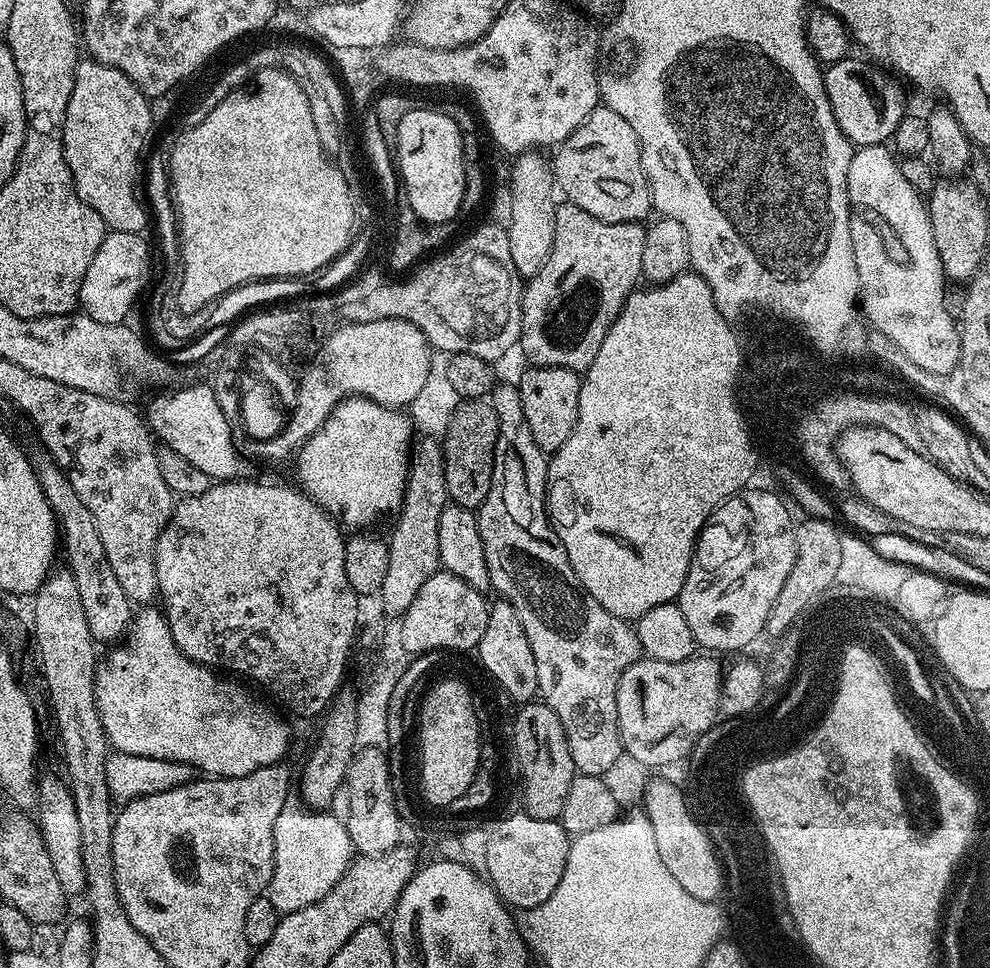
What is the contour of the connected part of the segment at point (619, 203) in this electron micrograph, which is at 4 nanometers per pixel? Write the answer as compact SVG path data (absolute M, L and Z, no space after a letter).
M596 107L591 114L575 128L555 149L556 157L551 157L552 174L557 189L564 191L563 199L567 203L586 210L594 218L611 224L634 224L648 219L648 212L653 211L652 191L648 185L648 176L644 173L640 157L640 143L634 134L634 126L614 114L614 110Z

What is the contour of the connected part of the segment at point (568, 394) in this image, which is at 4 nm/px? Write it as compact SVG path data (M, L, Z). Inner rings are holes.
M525 367L525 372L518 379L522 410L526 410L526 426L530 426L530 434L534 434L534 442L545 454L557 452L574 434L574 426L578 418L578 398L580 397L581 373L569 368Z

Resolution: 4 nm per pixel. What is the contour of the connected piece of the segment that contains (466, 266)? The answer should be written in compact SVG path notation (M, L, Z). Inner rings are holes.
M484 224L481 228L474 229L465 240L458 241L449 252L438 255L433 255L429 264L421 263L407 277L403 287L385 286L380 288L380 292L372 292L372 296L380 300L380 316L385 320L405 320L418 326L429 345L436 350L441 348L444 354L461 352L496 362L499 356L504 356L511 348L517 347L522 322L522 277L514 266L514 258L510 258L507 227Z

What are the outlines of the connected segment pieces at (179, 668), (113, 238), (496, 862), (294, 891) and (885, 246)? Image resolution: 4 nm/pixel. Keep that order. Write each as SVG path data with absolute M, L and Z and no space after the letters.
M148 606L135 613L130 625L131 631L136 631L136 644L128 644L125 648L116 648L108 657L101 659L96 665L96 705L98 706L98 718L102 722L102 730L106 730L106 738L109 745L117 752L126 754L142 754L146 758L162 758L163 760L173 760L188 764L194 770L202 771L212 778L223 778L225 776L245 776L259 768L265 768L271 764L281 763L288 752L288 728L284 725L284 720L276 712L271 712L260 700L255 700L246 689L240 684L235 684L232 680L219 680L217 673L213 669L203 665L195 664L178 650L174 638L170 634L168 619L164 617L163 611L159 607Z
M109 231L104 237L102 246L98 246L98 254L86 266L86 276L82 278L80 287L79 307L82 312L98 322L108 324L123 324L129 318L128 311L136 304L144 283L148 280L148 244L145 237L138 232L114 232Z
M525 819L511 820L503 824L492 840L488 853L482 857L486 879L501 900L513 909L523 910L538 906L546 902L546 898L554 894L558 882L562 882L562 870L566 870L568 861L569 843L570 833L559 819L537 823Z
M289 802L282 806L274 826L274 874L267 897L276 911L297 912L316 904L342 878L354 859L352 839L345 821L331 816L328 810L313 810L303 803Z
M866 144L857 147L852 154L850 162L850 170L848 171L848 207L850 209L850 238L854 246L854 266L858 266L858 282L863 285L864 302L867 305L868 314L880 326L880 333L900 351L901 356L911 358L912 356L944 356L944 360L936 360L936 366L940 366L938 362L950 362L946 368L934 371L934 375L938 378L944 378L951 375L957 366L958 357L956 353L962 350L962 341L953 332L952 324L949 324L948 316L945 315L944 307L941 303L940 291L940 269L943 268L942 262L938 258L938 246L934 246L934 230L930 230L930 214L928 213L928 205L925 197L918 190L914 190L914 186L910 186L910 182L906 182L906 178L902 175L897 157L892 157L887 152L884 144Z

